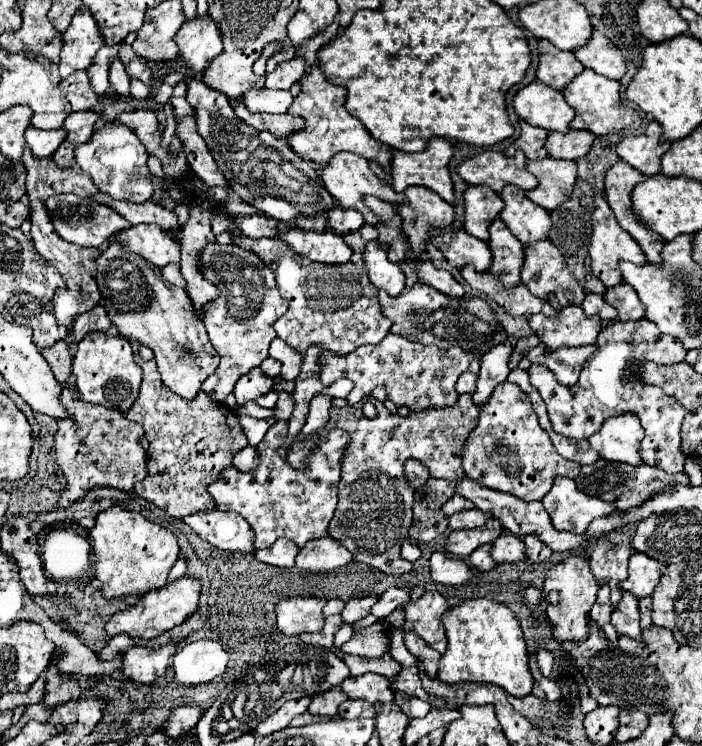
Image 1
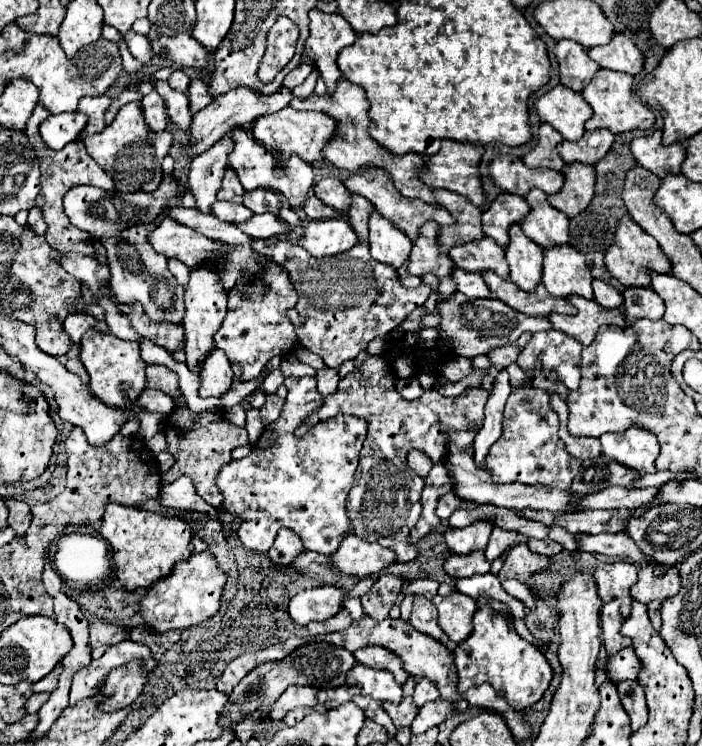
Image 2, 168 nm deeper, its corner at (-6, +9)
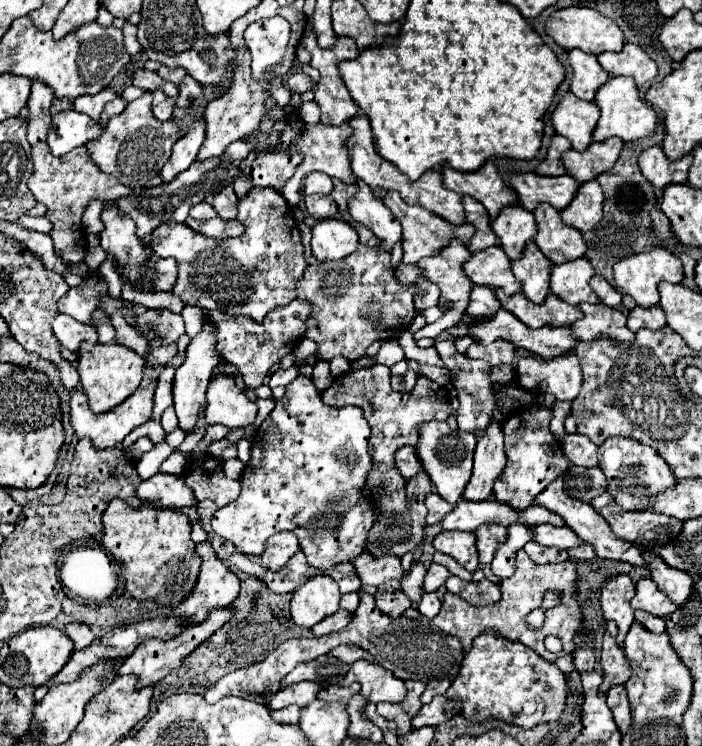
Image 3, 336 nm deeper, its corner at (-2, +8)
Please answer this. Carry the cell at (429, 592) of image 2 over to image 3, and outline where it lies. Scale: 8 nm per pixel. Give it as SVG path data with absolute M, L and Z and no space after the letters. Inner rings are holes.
M426 592L420 600L420 606L418 606L418 612L428 616L428 618L434 618L438 612L440 612L440 598L438 598L438 592Z

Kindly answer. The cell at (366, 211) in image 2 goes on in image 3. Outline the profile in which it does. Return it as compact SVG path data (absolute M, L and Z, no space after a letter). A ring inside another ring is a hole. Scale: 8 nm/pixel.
M334 180L334 192L330 194L334 198L334 202L338 204L338 214L342 218L346 218L348 214L348 202L358 194L358 186L356 184L344 184L342 180Z

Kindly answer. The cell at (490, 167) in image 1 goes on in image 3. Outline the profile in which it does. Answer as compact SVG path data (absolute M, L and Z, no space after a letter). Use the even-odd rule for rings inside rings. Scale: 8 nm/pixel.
M534 172L512 174L510 188L518 196L518 204L526 210L534 210L534 204L548 202L556 210L562 210L578 190L578 180L568 174L562 176L540 176Z

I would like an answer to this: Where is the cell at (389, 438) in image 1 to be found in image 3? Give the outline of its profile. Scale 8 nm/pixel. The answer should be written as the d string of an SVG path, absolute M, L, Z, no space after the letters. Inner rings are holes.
M370 364L358 370L350 370L332 380L332 384L322 392L322 400L330 406L360 406L364 416L372 428L372 440L368 442L368 450L372 456L372 470L366 480L366 492L376 510L376 520L380 516L404 516L410 512L410 500L406 496L406 478L396 470L394 454L402 446L418 444L418 428L422 422L430 420L446 420L452 414L450 400L446 404L446 388L428 380L426 376L418 376L418 382L412 394L394 392L390 386L390 368L384 364Z

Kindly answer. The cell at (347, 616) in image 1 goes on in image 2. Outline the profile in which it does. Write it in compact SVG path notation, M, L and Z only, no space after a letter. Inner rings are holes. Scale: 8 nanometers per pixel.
M382 575L378 577L376 585L368 595L362 597L362 607L364 613L370 615L376 621L388 619L392 605L396 603L400 591L402 591L402 579L396 575Z

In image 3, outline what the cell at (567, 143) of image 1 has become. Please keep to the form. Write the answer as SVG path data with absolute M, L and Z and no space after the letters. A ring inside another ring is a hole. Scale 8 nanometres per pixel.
M618 138L592 142L590 148L586 148L584 152L570 148L562 154L562 164L572 178L576 178L578 182L586 182L606 172L610 166L614 166L620 148L622 148L622 140Z

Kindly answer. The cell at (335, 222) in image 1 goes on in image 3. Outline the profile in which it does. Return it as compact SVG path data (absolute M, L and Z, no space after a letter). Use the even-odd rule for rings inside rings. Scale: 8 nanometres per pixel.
M312 172L304 180L304 194L322 194L328 196L334 190L332 178L326 176L324 172Z

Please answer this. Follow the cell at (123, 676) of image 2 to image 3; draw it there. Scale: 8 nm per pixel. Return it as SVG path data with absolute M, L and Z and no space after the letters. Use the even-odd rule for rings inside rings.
M220 608L220 610L214 610L210 612L210 616L202 622L202 624L194 624L194 626L186 626L182 628L182 632L170 640L158 640L158 638L150 638L150 640L144 640L124 662L122 666L118 668L118 672L124 672L124 674L132 674L136 676L136 686L138 688L144 688L144 686L152 686L156 682L160 682L172 668L180 666L182 658L188 656L200 642L208 640L210 634L216 632L216 628L220 628L224 622L228 622L232 618L232 612L230 608Z

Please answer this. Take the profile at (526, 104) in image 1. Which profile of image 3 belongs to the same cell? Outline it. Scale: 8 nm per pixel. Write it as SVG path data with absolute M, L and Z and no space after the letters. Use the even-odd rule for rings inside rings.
M568 92L556 110L552 112L552 124L556 134L568 138L572 148L582 152L592 142L592 130L598 122L598 106L594 102L586 102Z

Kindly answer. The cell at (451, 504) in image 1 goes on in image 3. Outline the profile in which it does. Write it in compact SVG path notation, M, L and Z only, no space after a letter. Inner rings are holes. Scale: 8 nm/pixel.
M432 492L426 498L426 508L428 508L428 518L426 518L428 524L438 524L446 514L450 514L454 510L454 506L448 504L446 500L442 500L442 496L438 496L436 492Z

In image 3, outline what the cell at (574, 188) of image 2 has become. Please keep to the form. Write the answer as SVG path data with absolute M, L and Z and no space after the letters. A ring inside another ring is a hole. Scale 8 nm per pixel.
M588 180L580 184L574 200L560 210L564 224L586 232L598 224L602 218L602 190L598 180Z

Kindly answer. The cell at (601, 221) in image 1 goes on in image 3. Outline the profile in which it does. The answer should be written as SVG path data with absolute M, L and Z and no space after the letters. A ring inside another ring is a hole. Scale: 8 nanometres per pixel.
M650 248L648 252L640 252L634 256L624 256L620 262L614 264L614 280L618 288L622 288L626 294L630 294L636 304L640 306L656 306L660 296L658 296L658 282L682 282L682 262L672 254L666 252L664 248Z

